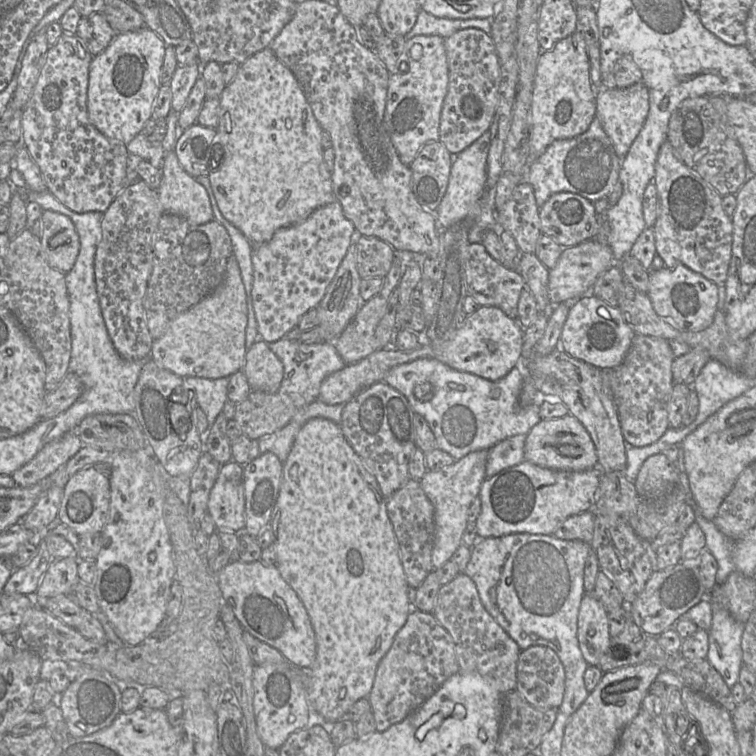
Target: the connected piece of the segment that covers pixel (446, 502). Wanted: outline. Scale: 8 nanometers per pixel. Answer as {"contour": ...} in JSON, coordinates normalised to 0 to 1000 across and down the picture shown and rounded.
{"contour":[[[647,595],[623,598],[579,623],[563,623],[556,635],[557,646],[574,671],[574,724],[570,741],[574,753],[581,753],[597,741],[606,724],[612,720],[611,709],[619,693],[622,668],[634,656],[643,634],[643,611]]]}

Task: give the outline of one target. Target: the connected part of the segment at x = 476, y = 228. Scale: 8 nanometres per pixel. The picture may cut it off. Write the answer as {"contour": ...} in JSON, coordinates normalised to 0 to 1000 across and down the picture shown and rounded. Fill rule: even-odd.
{"contour":[[[643,173],[615,198],[599,206],[593,246],[575,279],[582,303],[591,303],[614,288],[623,288],[624,300],[619,311],[620,321],[636,321],[639,308],[643,304],[655,306],[657,312],[667,306],[656,294],[656,275],[653,269],[656,249],[643,249],[643,218],[648,181],[648,175]]]}

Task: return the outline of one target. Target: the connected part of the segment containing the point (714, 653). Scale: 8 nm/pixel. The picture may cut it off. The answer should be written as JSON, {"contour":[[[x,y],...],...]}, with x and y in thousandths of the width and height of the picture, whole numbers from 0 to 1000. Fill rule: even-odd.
{"contour":[[[948,798],[943,800],[942,827],[937,833],[938,857],[934,872],[967,911],[978,899],[981,876],[980,845],[984,827]]]}

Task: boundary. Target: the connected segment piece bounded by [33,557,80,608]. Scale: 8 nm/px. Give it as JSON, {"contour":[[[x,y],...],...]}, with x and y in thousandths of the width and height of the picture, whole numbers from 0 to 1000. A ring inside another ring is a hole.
{"contour":[[[89,737],[69,741],[44,788],[45,798],[58,804],[63,791],[77,786],[89,787],[95,775],[106,769],[103,746],[104,738]]]}

